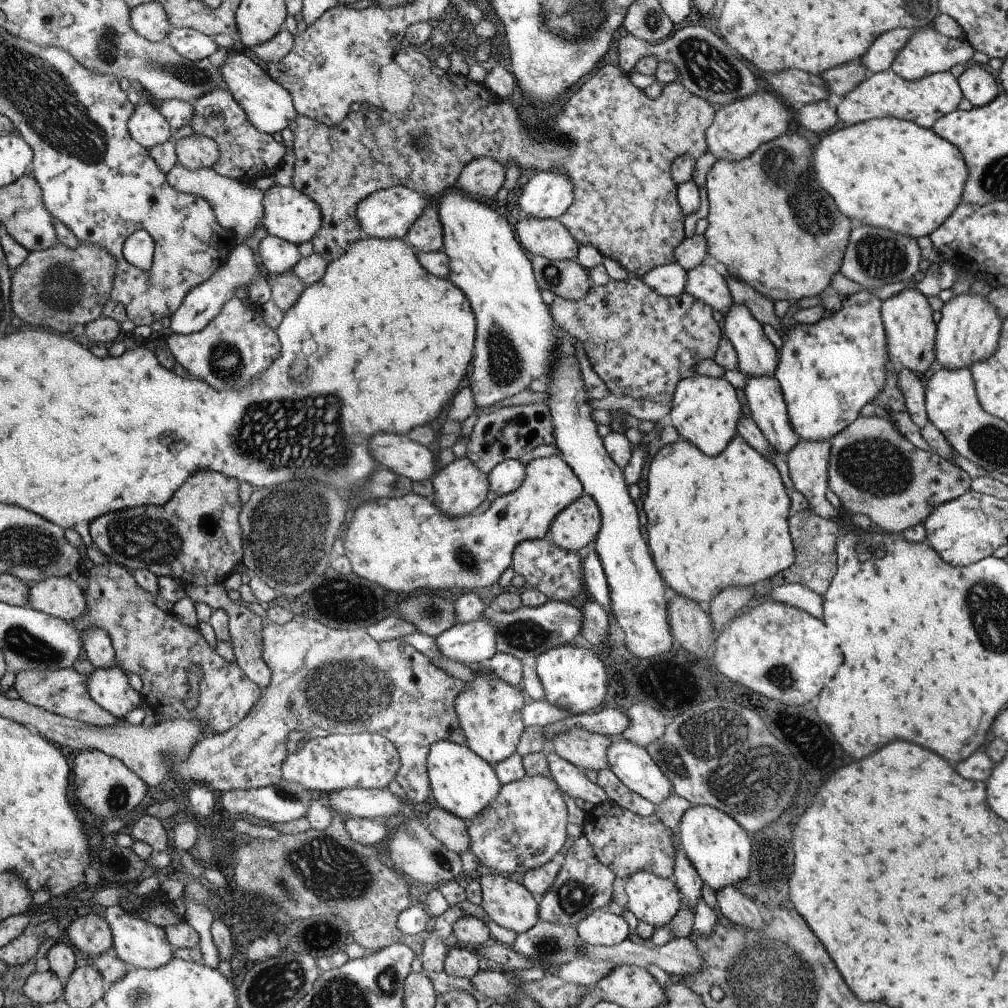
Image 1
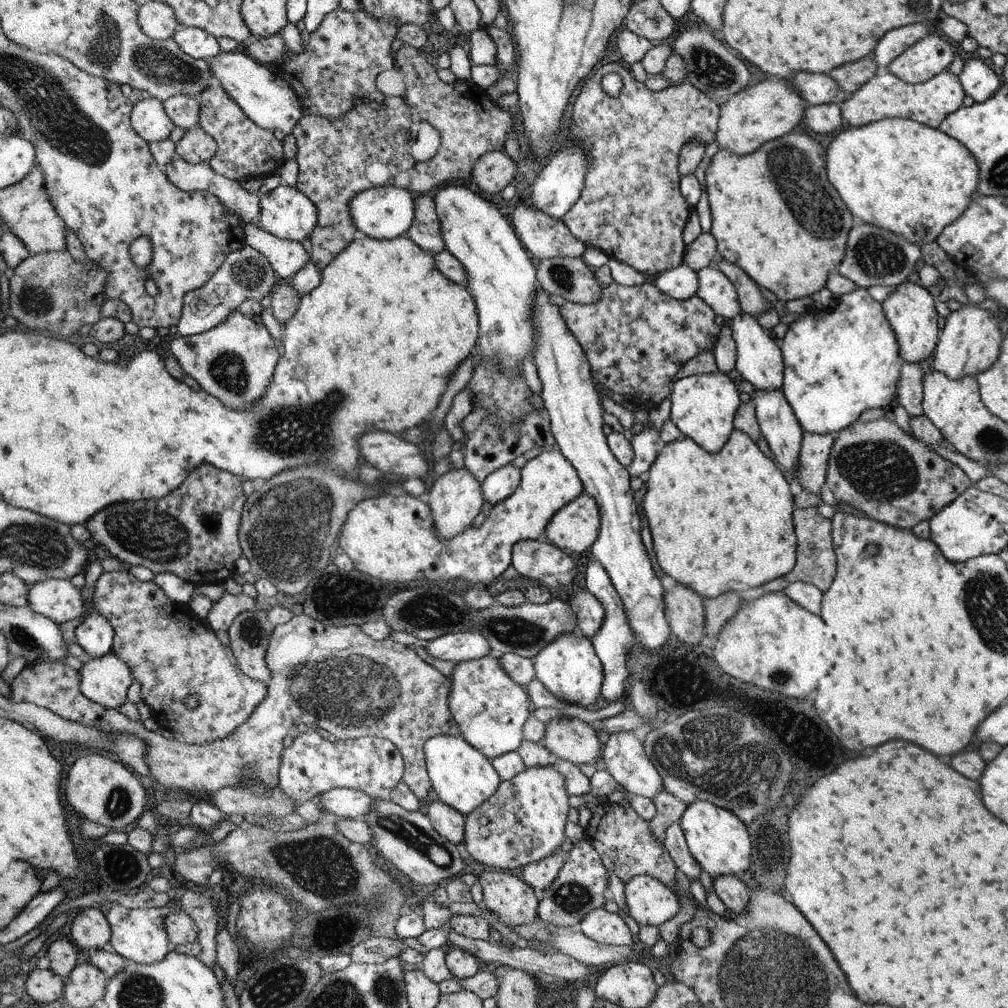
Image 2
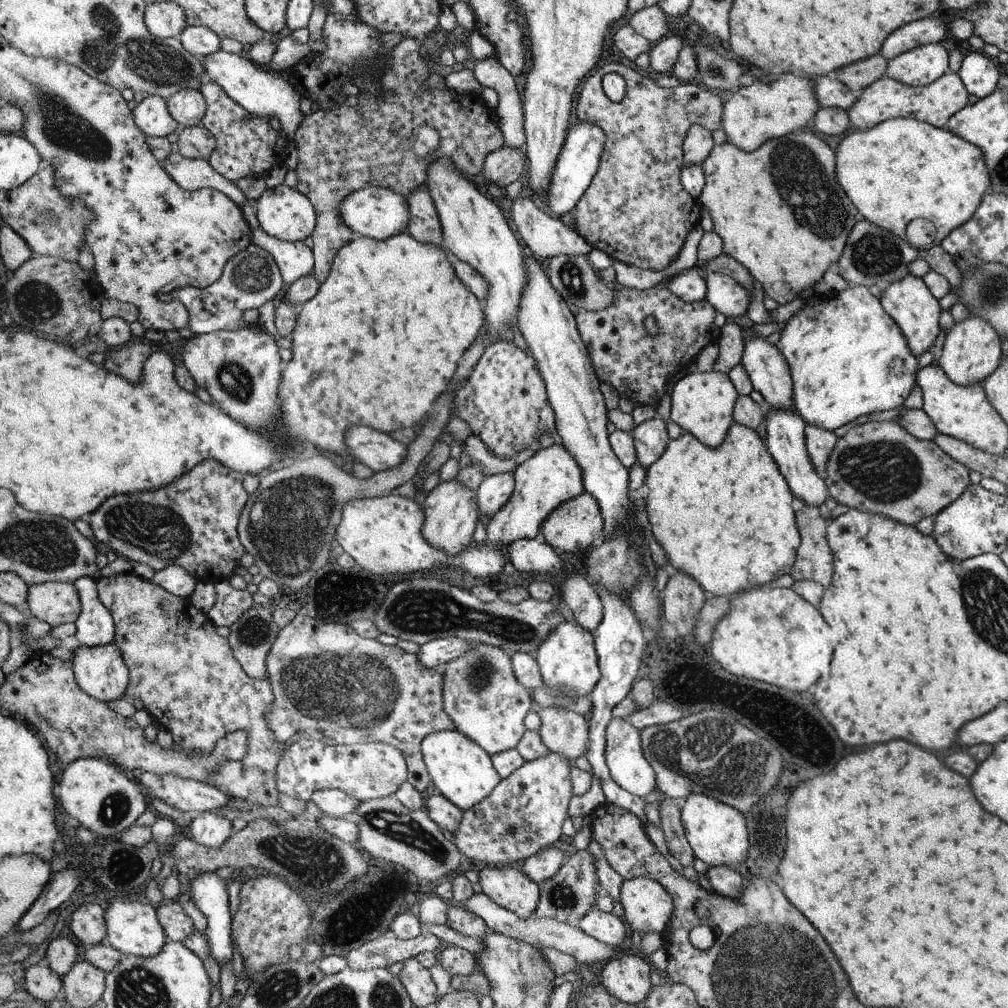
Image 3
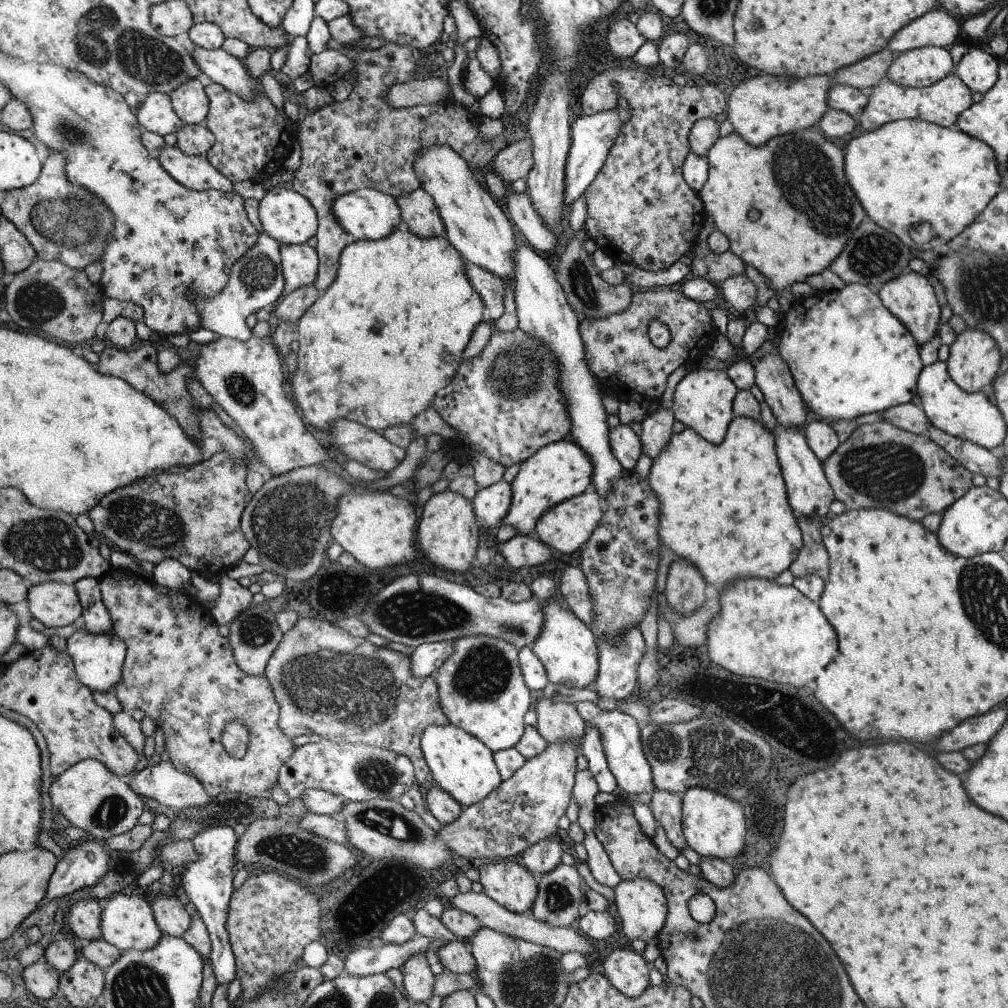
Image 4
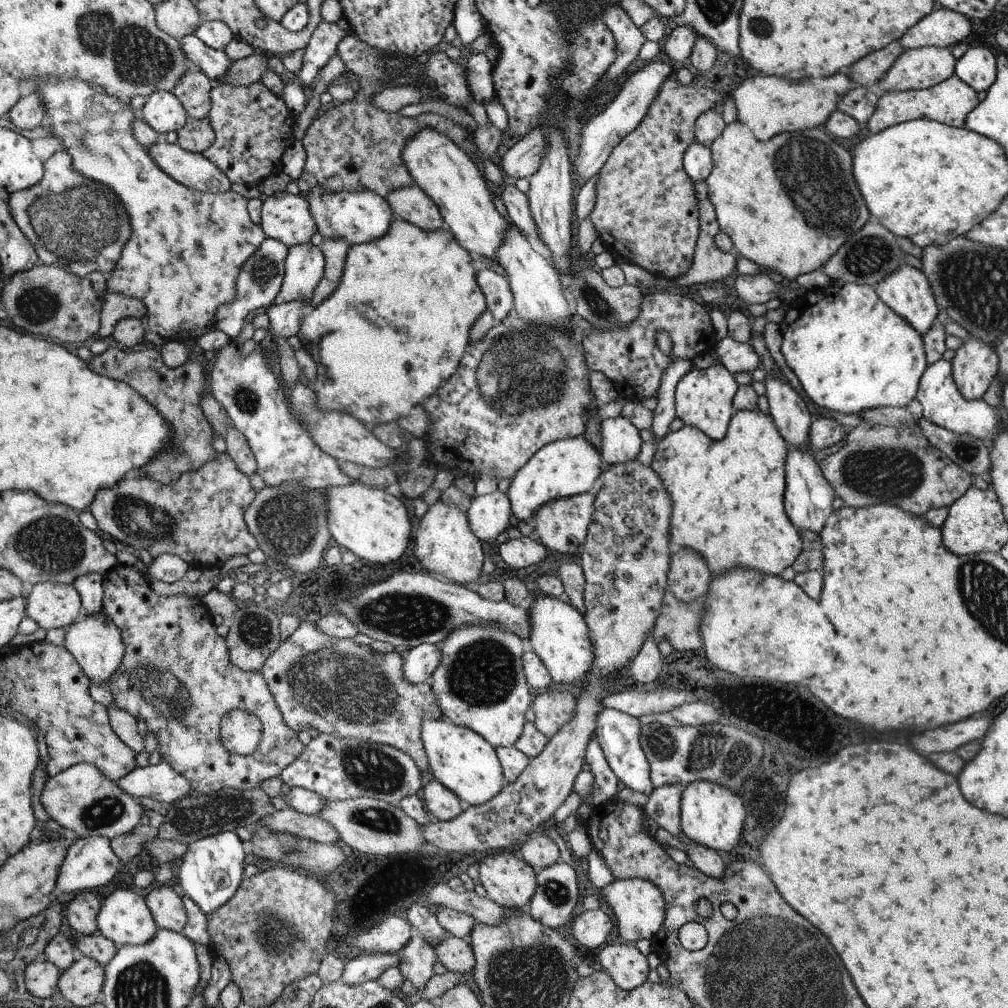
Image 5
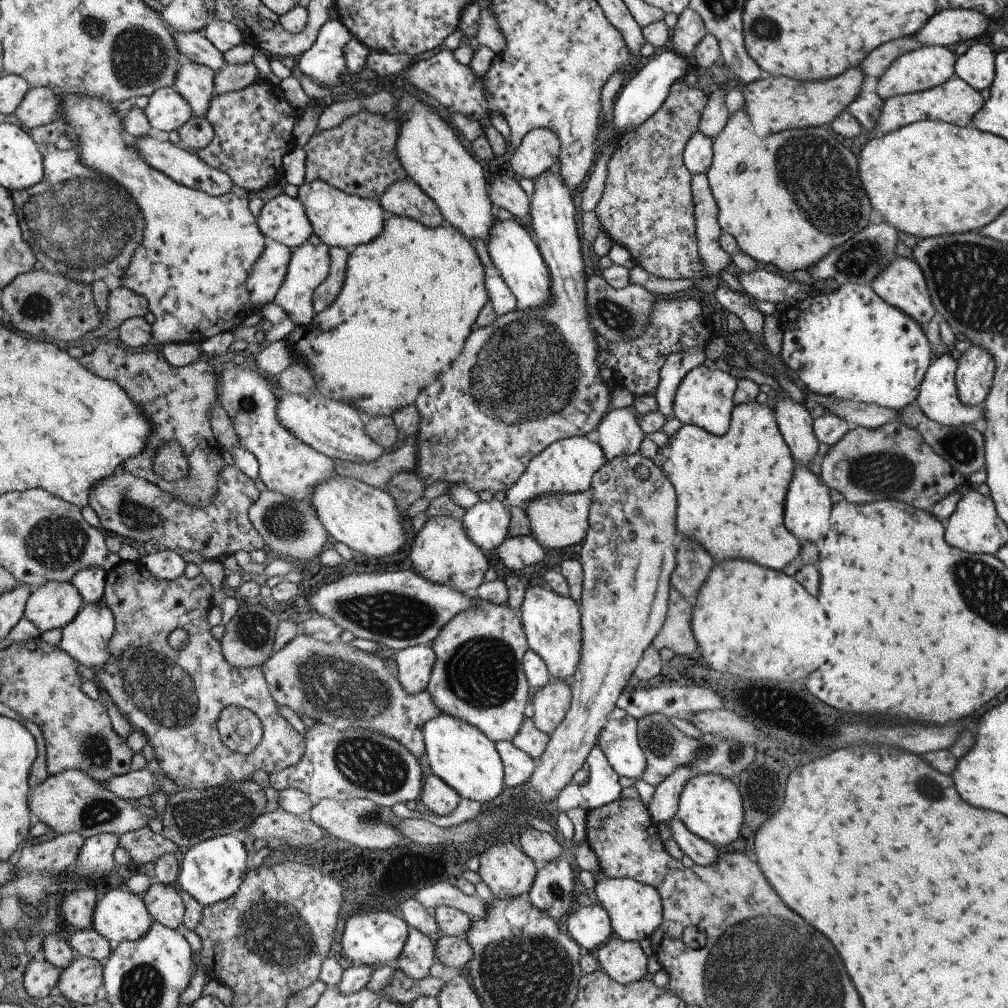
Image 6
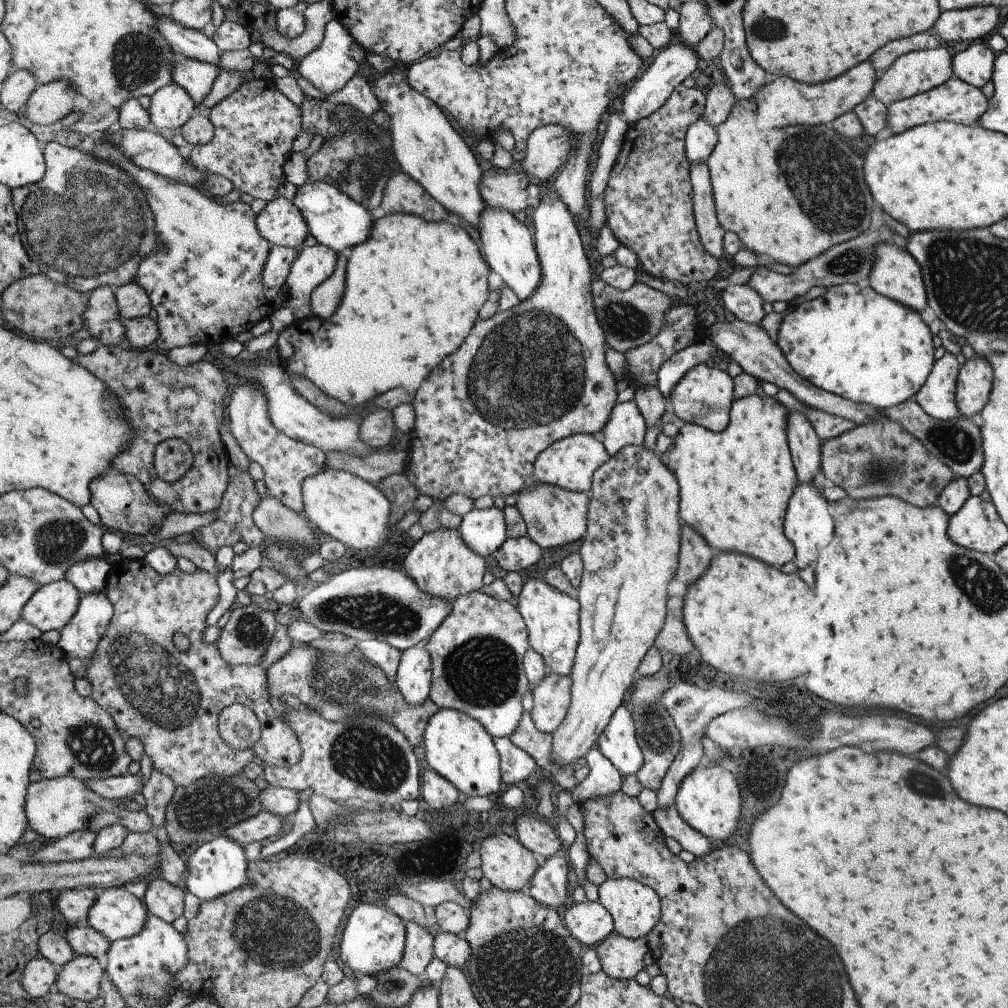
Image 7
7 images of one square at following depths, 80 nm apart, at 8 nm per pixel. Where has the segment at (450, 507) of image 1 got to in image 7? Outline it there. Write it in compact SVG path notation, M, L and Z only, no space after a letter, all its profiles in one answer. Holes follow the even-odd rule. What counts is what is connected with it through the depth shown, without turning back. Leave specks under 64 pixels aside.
M436 529L414 543L404 560L404 570L422 592L452 603L461 596L482 590L486 561L464 544L457 530Z

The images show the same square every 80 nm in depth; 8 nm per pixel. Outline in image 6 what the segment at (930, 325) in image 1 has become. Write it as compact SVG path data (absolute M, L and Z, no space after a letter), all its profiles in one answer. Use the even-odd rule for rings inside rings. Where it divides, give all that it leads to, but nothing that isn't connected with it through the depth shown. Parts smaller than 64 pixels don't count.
M896 254L895 259L890 261L884 270L875 276L870 285L881 299L911 316L918 324L922 325L925 322L930 322L932 318L936 318L925 274L922 274L922 269L914 259Z

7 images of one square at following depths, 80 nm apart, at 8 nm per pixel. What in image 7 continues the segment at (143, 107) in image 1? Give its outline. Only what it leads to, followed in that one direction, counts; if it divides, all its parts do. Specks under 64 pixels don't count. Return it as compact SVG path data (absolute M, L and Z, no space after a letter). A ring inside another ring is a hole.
M173 80L150 97L148 112L152 124L158 129L182 127L191 118L196 105L189 92Z

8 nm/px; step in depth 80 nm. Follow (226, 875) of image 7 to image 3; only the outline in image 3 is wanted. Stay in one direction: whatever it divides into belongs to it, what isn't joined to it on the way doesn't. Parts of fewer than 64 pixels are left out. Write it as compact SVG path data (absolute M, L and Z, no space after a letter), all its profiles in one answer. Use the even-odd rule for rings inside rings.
M205 811L192 820L186 834L198 844L218 848L230 838L233 831L233 825L228 818L220 816L216 811ZM216 871L204 872L200 878L190 882L190 894L196 908L206 916L206 938L210 944L212 958L222 966L224 962L233 961L231 935L231 918L228 903L226 881L218 878Z

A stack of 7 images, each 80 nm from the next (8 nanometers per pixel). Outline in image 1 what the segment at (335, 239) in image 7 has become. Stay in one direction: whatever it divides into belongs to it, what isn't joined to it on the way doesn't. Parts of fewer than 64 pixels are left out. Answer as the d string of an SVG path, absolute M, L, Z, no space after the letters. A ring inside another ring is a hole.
M402 185L380 189L368 195L358 204L358 219L365 236L379 239L401 239L410 230L412 223L419 218L420 213L429 207L419 192Z

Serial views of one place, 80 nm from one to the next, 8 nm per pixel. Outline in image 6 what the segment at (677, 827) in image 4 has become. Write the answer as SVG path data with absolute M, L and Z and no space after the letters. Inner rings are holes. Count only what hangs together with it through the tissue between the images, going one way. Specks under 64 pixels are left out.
M689 764L677 766L658 786L648 805L654 823L672 824L676 818L679 798L686 784L694 776Z

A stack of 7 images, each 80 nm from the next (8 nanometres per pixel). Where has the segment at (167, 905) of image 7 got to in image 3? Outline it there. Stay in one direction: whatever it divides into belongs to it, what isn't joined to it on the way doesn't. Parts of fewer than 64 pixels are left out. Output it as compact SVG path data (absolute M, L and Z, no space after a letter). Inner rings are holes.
M165 900L158 906L159 922L163 926L167 939L172 942L184 942L195 927L190 916L184 912L178 902Z

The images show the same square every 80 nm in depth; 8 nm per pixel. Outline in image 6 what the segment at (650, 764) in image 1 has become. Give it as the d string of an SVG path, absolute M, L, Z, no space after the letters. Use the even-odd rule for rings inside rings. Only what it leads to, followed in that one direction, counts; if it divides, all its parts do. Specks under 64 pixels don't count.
M616 707L610 713L610 718L608 718L607 724L598 738L597 745L619 776L626 776L626 778L634 778L636 780L634 787L639 792L639 798L645 805L649 805L654 798L655 787L643 780L643 772L647 768L647 757L639 744L638 726L638 720L631 713Z

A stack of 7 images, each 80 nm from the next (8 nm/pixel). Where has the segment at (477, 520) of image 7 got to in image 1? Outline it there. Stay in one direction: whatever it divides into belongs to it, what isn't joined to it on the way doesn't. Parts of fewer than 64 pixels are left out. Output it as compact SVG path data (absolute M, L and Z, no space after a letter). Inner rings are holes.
M518 459L503 460L487 474L490 488L499 496L514 492L525 479L527 467Z

